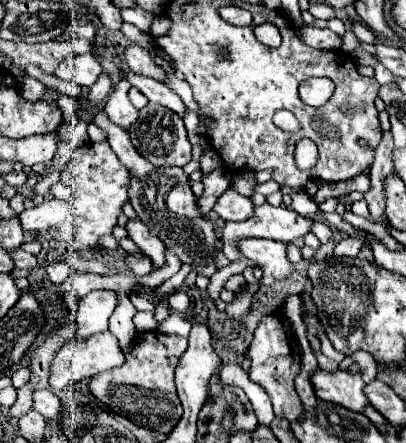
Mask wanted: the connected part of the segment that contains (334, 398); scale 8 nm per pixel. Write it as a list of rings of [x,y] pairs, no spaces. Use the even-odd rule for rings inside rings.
[[[316,369],[310,381],[320,401],[328,401],[352,411],[364,411],[364,407],[368,405],[368,399],[362,391],[362,373],[350,373],[342,369],[328,373],[324,369]]]

